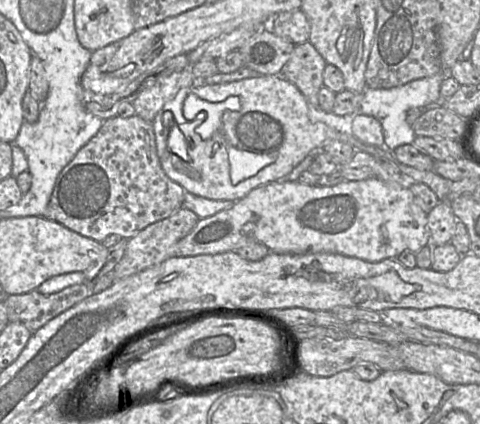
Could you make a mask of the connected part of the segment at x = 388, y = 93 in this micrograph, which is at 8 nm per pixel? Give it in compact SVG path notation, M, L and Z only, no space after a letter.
M442 71L429 77L412 80L404 85L389 89L366 87L359 112L373 116L382 125L384 135L384 147L394 151L397 147L412 144L416 134L411 125L406 121L406 112L412 107L423 108L440 99L440 87L448 71Z

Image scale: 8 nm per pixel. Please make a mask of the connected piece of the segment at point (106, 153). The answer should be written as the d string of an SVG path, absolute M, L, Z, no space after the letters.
M136 114L130 118L117 115L104 120L98 133L60 172L43 217L97 242L102 242L112 234L130 239L183 207L184 195L183 187L169 179L161 167L152 122Z

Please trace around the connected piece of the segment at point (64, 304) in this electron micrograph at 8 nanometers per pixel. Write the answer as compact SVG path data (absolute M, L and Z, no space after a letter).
M82 283L50 295L41 294L37 290L20 295L8 295L3 303L9 322L20 322L34 333L90 295L90 284Z

